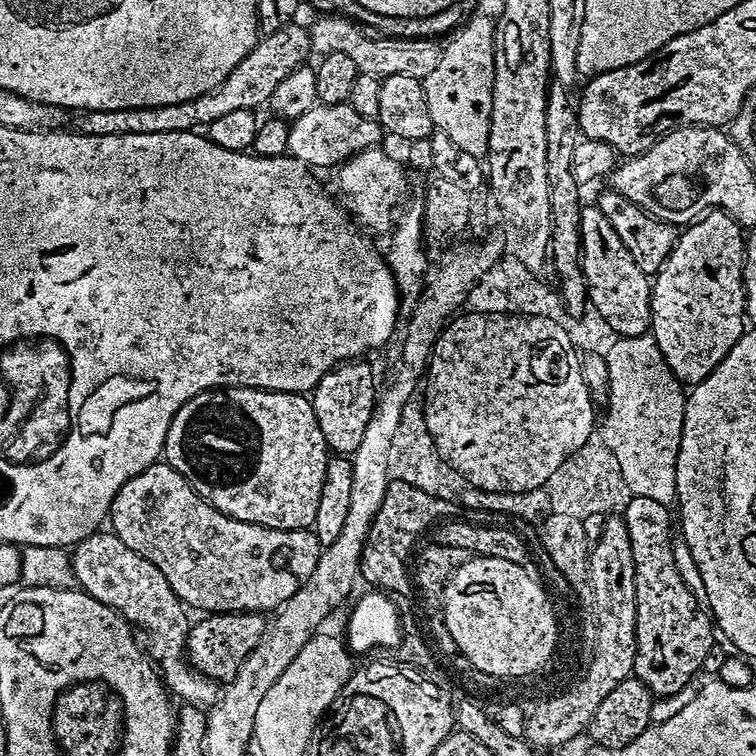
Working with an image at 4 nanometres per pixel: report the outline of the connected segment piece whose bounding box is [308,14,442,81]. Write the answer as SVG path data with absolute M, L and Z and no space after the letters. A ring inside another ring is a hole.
M320 14L315 18L317 20L308 28L311 51L317 57L347 54L362 74L374 74L381 78L390 74L410 74L410 78L424 81L440 61L442 48L435 39L396 40L392 36L369 34L357 21L344 14Z

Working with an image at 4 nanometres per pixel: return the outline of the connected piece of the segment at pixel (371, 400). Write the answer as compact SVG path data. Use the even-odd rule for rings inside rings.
M368 362L337 364L324 375L310 393L318 426L322 426L322 438L336 454L351 454L358 450L362 434L366 434L366 422L370 422L378 399L376 376Z

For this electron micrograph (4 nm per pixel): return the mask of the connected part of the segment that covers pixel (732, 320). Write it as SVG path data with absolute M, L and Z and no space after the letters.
M712 210L687 225L677 235L676 244L660 271L651 281L652 326L650 334L662 350L662 358L684 386L701 384L715 368L730 354L732 347L740 341L746 331L744 311L744 249L746 232L733 216L722 210Z

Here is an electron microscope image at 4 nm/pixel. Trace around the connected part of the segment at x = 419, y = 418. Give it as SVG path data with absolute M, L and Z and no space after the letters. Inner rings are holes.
M418 386L403 406L403 416L399 422L398 433L395 434L394 446L391 447L387 472L389 479L410 483L418 490L425 490L426 494L438 497L439 500L447 497L460 505L472 510L490 510L506 514L516 512L520 508L521 497L513 493L484 491L480 487L469 485L462 473L453 467L448 460L441 456L433 436L429 433L424 416L425 389Z

